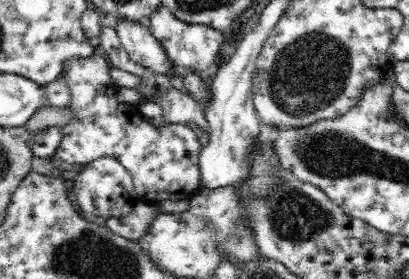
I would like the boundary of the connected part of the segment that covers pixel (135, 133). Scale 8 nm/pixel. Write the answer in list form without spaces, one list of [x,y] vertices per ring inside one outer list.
[[[92,55],[87,59],[71,58],[65,61],[65,77],[73,93],[73,99],[71,99],[73,121],[60,131],[62,140],[56,151],[57,157],[61,157],[71,165],[83,166],[103,156],[111,157],[119,161],[132,175],[135,193],[141,201],[191,200],[201,189],[199,157],[202,149],[201,143],[197,141],[197,135],[185,124],[169,124],[166,128],[157,130],[143,120],[143,116],[138,111],[129,111],[129,107],[121,107],[122,103],[119,103],[115,97],[120,86],[109,78],[109,69],[109,63],[99,55]]]

